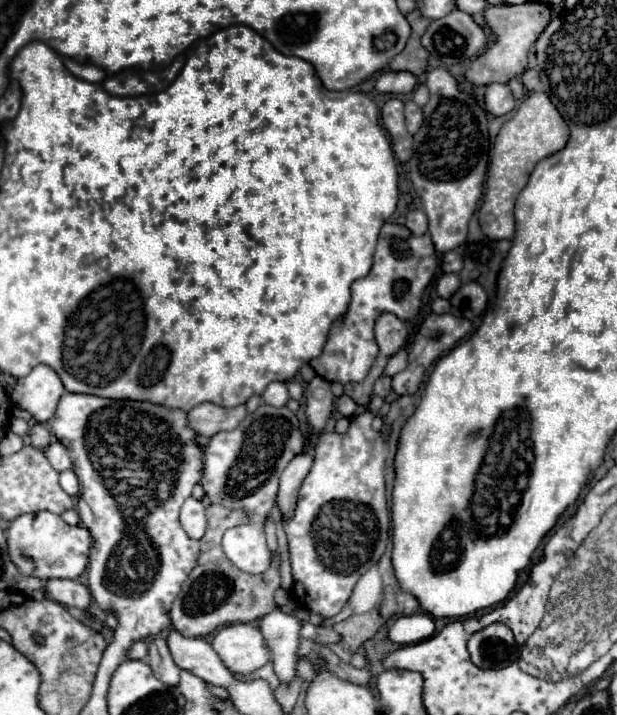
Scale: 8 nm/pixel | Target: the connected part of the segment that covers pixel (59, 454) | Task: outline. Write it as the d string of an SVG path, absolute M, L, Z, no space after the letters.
M53 439L53 443L45 449L45 457L49 459L49 463L53 465L55 471L71 469L71 457L69 457L67 449L57 439Z

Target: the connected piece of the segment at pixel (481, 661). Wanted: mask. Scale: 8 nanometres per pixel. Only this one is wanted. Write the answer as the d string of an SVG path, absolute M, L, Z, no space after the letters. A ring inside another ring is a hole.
M493 623L481 631L477 631L469 639L469 653L471 661L485 669L485 667L505 667L519 657L519 645L513 639L513 633L503 623ZM487 635L503 635L501 639L489 639Z

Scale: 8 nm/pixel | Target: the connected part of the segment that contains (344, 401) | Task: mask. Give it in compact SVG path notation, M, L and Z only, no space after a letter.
M347 395L337 397L335 405L337 405L337 411L339 411L343 417L353 417L353 415L357 413L357 403L355 403L351 397L347 397Z

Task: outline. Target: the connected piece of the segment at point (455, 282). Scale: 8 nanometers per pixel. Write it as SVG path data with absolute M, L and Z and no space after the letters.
M445 273L445 275L441 275L439 279L437 279L437 283L435 283L435 289L437 289L437 293L439 293L439 297L443 297L443 299L449 299L457 289L459 289L459 275L453 275L453 273Z

